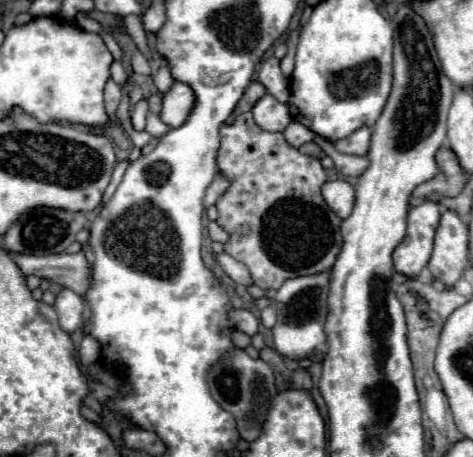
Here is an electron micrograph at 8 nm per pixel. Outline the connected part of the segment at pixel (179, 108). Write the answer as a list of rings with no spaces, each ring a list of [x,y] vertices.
[[[174,82],[174,86],[162,96],[162,110],[158,116],[170,128],[178,128],[182,126],[182,122],[186,122],[192,106],[194,106],[194,92],[190,90],[190,86]]]

